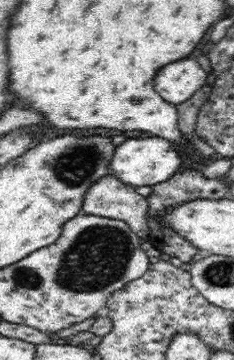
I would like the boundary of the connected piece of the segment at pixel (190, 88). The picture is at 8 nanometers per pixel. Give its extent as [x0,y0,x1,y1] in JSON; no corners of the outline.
[155,59,206,106]

